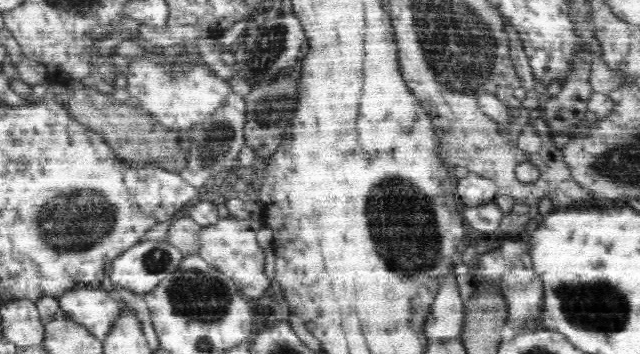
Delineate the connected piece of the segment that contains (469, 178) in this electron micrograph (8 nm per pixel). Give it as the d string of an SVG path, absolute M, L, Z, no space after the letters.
M467 174L465 178L458 178L457 196L459 196L460 206L464 205L482 205L493 201L498 193L498 187L495 186L493 179L483 178L477 174Z

